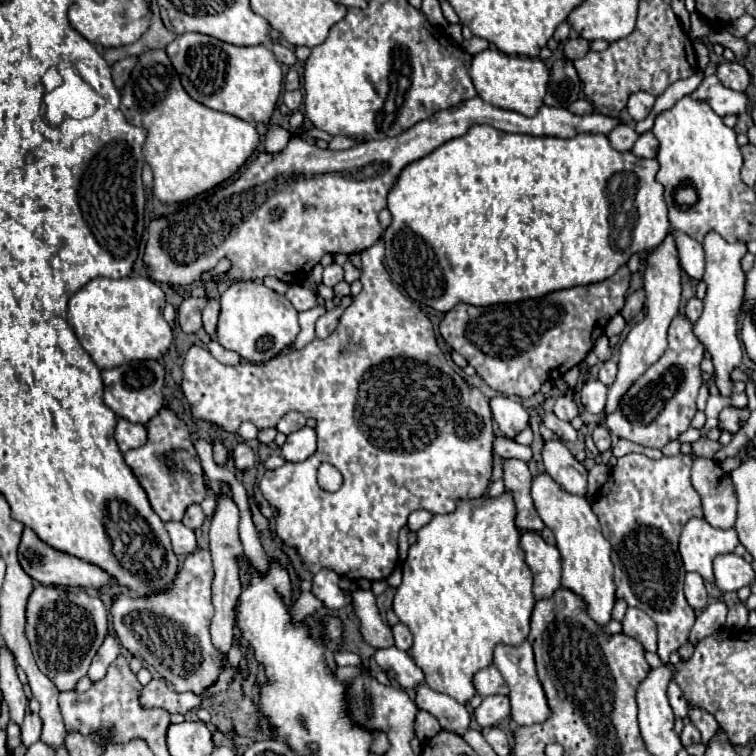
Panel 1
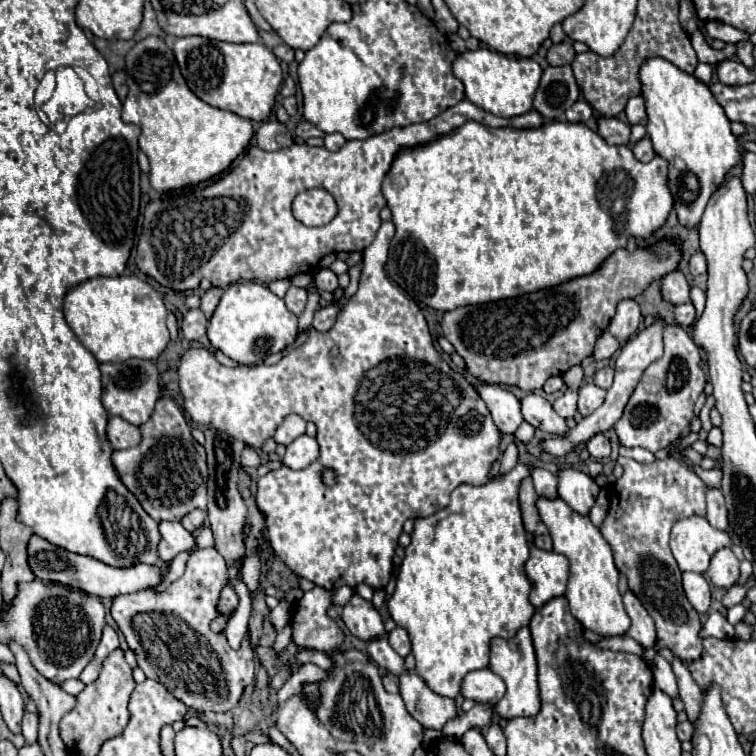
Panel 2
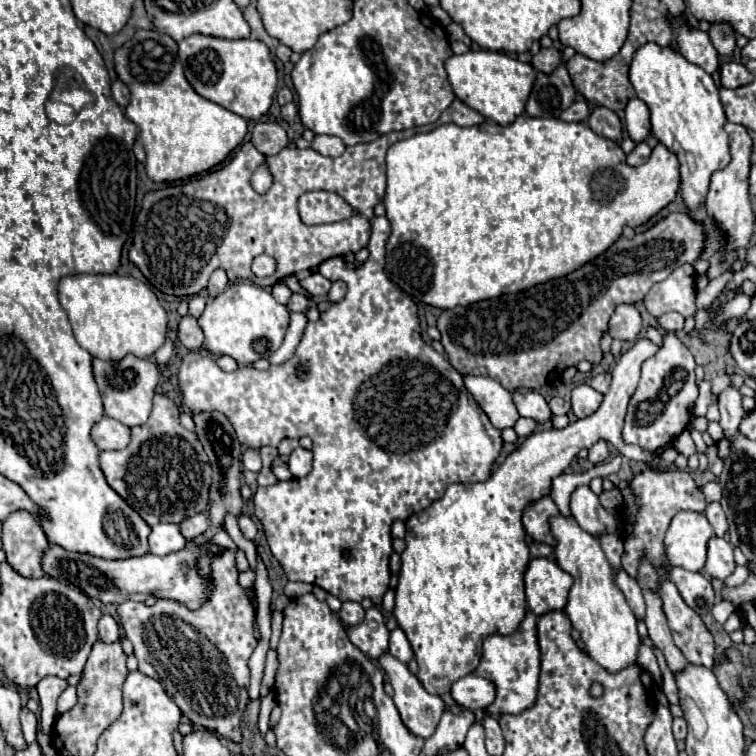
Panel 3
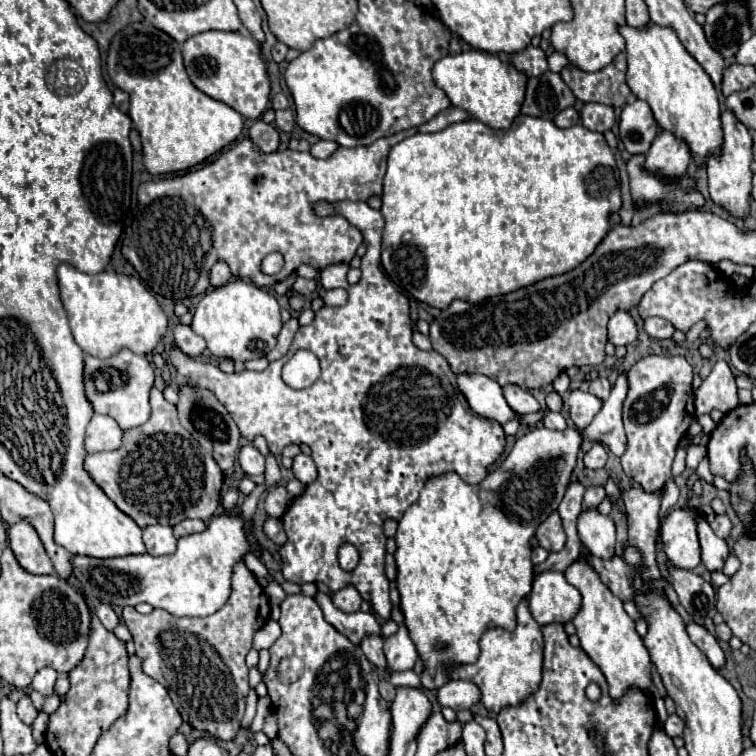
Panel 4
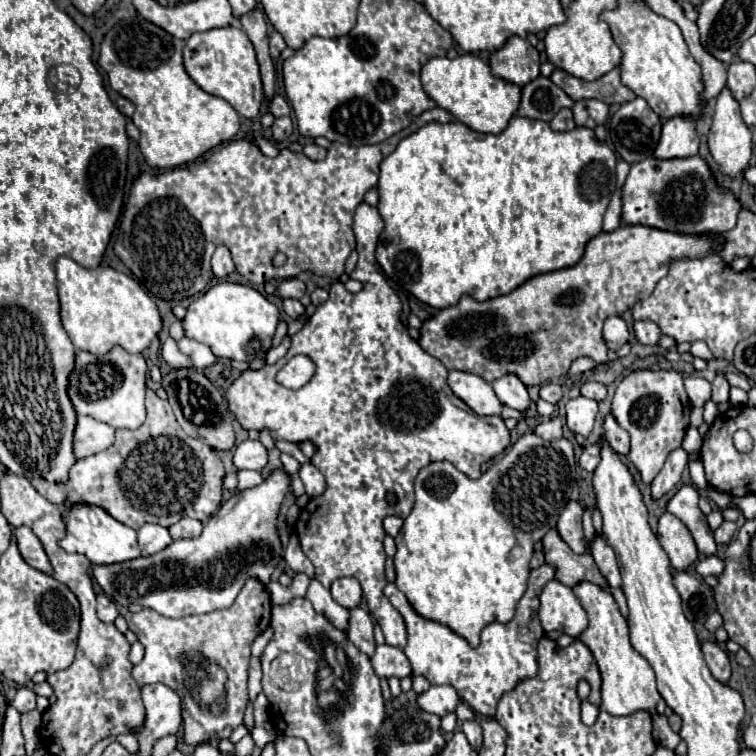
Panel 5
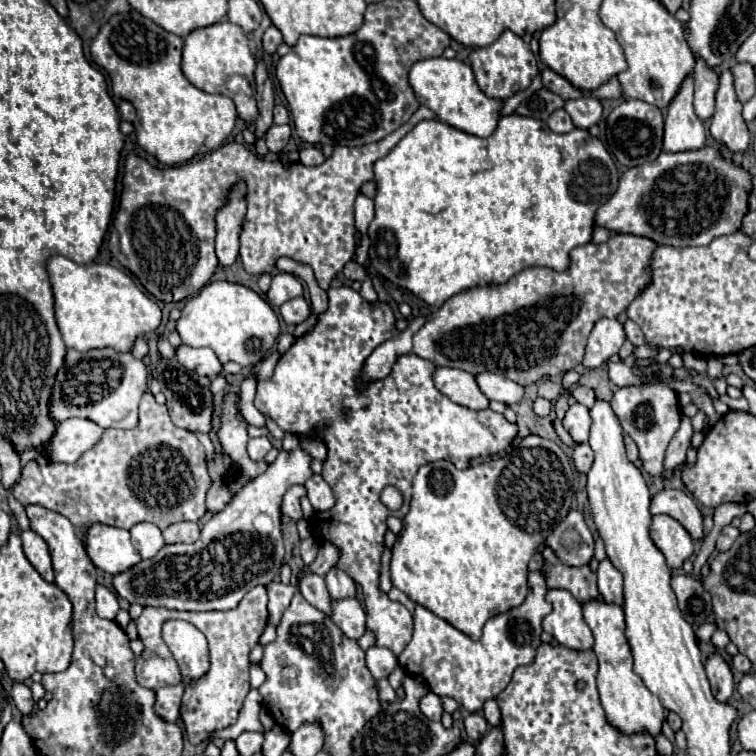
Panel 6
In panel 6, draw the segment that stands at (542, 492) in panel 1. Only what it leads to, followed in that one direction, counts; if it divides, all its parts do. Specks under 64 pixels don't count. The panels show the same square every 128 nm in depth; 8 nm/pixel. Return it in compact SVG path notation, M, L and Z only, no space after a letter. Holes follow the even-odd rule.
M588 602L584 604L584 620L592 630L594 636L594 652L598 656L600 672L598 672L598 690L600 690L600 702L606 712L606 720L618 728L624 734L640 734L646 732L650 736L658 736L662 732L664 722L664 708L642 682L642 678L634 672L632 664L632 652L628 638L624 634L624 612L616 604L606 602Z

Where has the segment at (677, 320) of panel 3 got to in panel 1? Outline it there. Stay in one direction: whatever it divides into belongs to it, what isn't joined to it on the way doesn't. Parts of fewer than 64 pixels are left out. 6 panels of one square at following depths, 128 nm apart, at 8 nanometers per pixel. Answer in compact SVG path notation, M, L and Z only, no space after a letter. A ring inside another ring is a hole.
M690 298L690 300L686 302L686 306L684 306L684 314L686 314L686 318L692 320L692 322L696 322L696 320L700 318L700 312L702 312L702 300L698 300L698 298Z

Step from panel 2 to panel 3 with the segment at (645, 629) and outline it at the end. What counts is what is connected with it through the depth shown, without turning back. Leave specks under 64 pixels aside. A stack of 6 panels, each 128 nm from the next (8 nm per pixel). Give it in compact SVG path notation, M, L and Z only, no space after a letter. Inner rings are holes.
M624 568L614 572L614 582L622 590L622 594L624 594L628 606L632 608L632 612L636 614L636 618L644 618L646 606L644 606L644 598L642 598L642 590L640 590L638 582L632 576L628 576Z

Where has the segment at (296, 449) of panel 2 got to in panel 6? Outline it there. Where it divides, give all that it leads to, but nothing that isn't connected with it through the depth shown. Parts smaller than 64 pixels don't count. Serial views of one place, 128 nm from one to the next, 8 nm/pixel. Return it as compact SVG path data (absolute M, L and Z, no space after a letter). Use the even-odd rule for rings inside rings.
M314 474L308 482L306 482L306 490L308 490L308 500L312 504L312 508L316 512L324 512L324 510L330 510L334 504L336 504L336 498L334 498L334 492L332 488L324 482L322 476Z

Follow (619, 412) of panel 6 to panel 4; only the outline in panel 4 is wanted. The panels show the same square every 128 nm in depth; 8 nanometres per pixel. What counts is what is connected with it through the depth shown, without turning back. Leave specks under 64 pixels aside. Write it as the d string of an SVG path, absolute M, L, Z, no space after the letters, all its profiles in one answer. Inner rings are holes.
M646 356L628 370L628 396L624 400L628 450L620 460L623 471L634 478L634 482L638 482L644 492L656 492L664 488L666 480L670 478L670 466L676 456L676 448L686 436L692 420L692 366L682 356Z

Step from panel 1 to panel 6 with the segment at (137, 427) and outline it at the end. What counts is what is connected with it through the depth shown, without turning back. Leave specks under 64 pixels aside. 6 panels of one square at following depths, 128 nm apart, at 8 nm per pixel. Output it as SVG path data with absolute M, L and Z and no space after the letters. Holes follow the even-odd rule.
M84 418L64 420L56 426L56 432L52 434L48 446L42 446L40 452L34 446L24 450L22 464L34 460L38 454L44 456L50 464L56 462L74 464L88 448L98 444L100 436L102 436L102 428L92 420L84 420Z

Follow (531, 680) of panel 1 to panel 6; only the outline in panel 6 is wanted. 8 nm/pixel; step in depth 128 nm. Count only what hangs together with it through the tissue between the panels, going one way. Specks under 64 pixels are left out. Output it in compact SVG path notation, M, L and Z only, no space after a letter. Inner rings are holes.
M540 572L528 574L526 600L518 608L492 616L484 624L480 640L472 640L464 632L456 630L424 606L412 602L398 588L392 588L388 596L402 602L414 616L414 638L398 656L402 670L410 676L420 676L434 694L454 698L468 712L480 712L486 700L496 698L510 684L510 678L518 666L526 666L534 660L536 648L542 644L542 618L552 612L552 606L544 600L546 586Z

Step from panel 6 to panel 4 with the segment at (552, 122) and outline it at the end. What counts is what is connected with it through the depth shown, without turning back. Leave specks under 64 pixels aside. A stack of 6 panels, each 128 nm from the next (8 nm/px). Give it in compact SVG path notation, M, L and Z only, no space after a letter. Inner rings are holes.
M566 108L566 110L562 110L562 112L554 118L554 124L556 124L558 128L570 128L570 126L574 126L574 124L578 124L578 122L580 122L580 114L578 114L576 108Z

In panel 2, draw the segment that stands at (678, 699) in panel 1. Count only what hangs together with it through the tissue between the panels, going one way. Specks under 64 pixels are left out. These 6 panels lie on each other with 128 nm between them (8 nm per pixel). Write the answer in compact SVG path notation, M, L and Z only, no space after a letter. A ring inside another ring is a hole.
M618 458L618 464L622 464L624 474L622 474L622 478L616 480L616 484L608 492L610 508L608 508L608 516L602 524L602 536L612 546L616 568L622 574L626 574L628 588L640 598L640 602L644 604L644 608L656 622L656 632L658 632L656 648L660 648L660 646L670 648L680 660L684 660L686 664L692 664L694 660L700 660L704 654L702 636L700 636L702 624L700 624L698 612L692 608L692 604L688 602L688 598L682 590L682 572L668 548L668 538L670 538L670 528L674 522L694 516L694 514L696 516L706 514L706 502L704 502L706 486L692 468L686 468L676 458L656 460L652 464L640 464L632 458ZM656 654L650 668L652 668L652 674L654 674L654 686L660 688L662 692L666 692L670 698L676 698L678 686L676 686L676 676L670 668L670 662L664 660L660 654Z

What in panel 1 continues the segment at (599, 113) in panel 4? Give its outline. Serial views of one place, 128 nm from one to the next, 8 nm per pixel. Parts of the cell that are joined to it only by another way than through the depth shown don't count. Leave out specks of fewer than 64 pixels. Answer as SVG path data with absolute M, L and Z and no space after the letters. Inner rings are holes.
M618 124L618 126L608 134L608 140L610 140L610 146L612 146L614 150L626 152L626 150L632 150L634 142L638 140L638 134L636 134L636 130L634 130L630 124Z

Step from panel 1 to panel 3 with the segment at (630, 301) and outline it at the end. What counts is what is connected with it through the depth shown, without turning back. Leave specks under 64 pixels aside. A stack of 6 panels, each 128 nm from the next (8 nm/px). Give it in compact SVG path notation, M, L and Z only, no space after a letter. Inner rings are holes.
M620 304L608 324L608 334L614 340L622 342L636 342L638 334L642 330L642 318L640 312L632 304Z

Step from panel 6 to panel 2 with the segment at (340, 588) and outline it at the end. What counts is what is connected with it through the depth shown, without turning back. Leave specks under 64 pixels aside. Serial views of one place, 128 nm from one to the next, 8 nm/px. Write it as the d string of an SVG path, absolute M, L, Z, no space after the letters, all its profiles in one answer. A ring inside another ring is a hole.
M358 594L350 598L350 602L342 610L342 620L346 628L360 640L372 640L376 636L386 636L382 618L376 608L372 608L372 602L366 602Z

